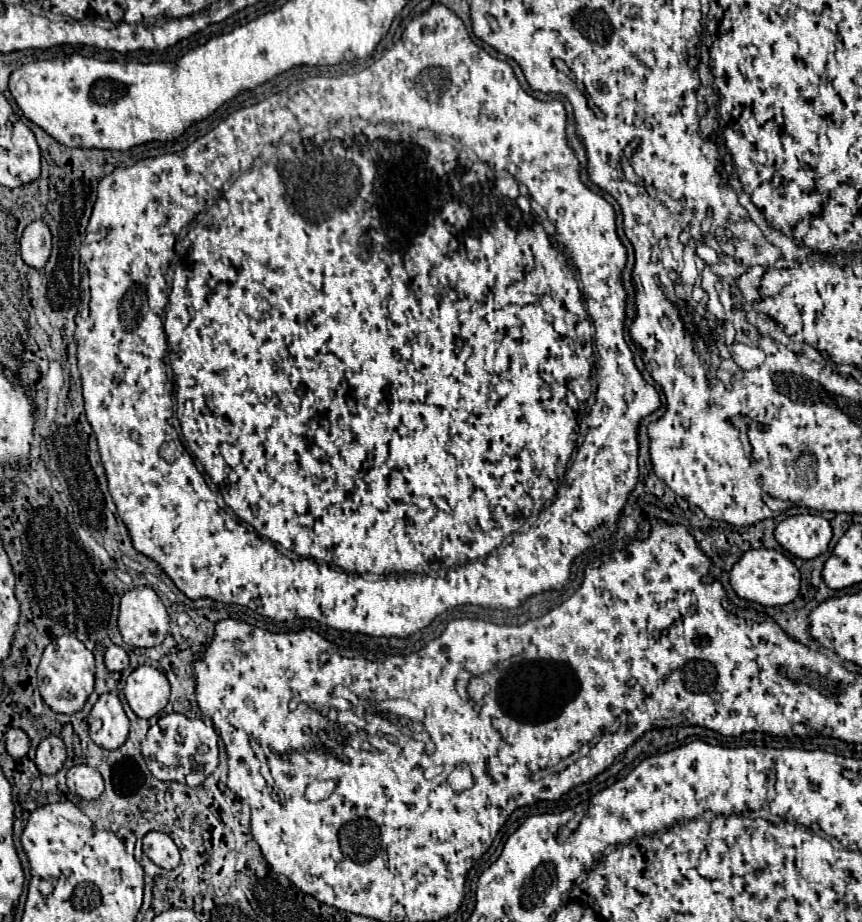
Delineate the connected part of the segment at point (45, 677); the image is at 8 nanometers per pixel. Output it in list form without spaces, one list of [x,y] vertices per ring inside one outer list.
[[[60,636],[52,640],[40,660],[38,666],[38,690],[42,700],[54,710],[62,714],[80,712],[94,692],[94,656],[76,636]]]

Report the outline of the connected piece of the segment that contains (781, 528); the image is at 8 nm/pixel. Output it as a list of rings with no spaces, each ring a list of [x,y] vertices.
[[[798,514],[782,520],[774,530],[774,538],[792,556],[812,560],[828,550],[832,528],[818,514]]]

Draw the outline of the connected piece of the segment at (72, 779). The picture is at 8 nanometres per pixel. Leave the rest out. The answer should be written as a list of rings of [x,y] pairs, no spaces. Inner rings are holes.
[[[78,764],[68,770],[68,788],[84,800],[94,800],[104,792],[104,780],[96,768]]]

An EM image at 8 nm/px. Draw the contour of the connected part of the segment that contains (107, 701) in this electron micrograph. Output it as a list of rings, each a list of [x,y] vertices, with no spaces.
[[[102,694],[98,698],[88,716],[88,726],[90,738],[106,750],[116,750],[126,742],[130,720],[116,694]]]

